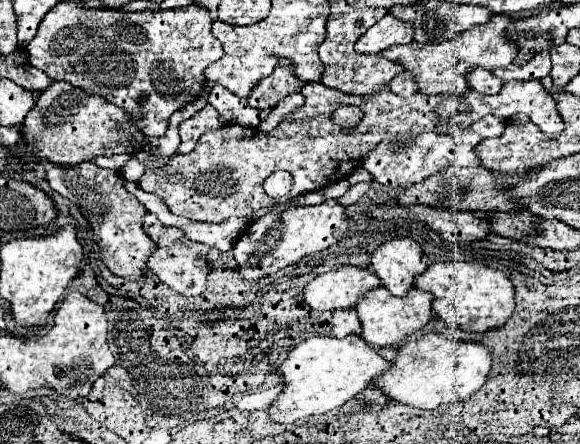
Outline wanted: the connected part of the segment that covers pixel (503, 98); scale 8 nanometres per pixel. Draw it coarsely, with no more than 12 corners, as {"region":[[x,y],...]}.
{"region":[[508,81],[496,95],[470,91],[462,125],[526,113],[546,135],[564,121],[540,81]]}

